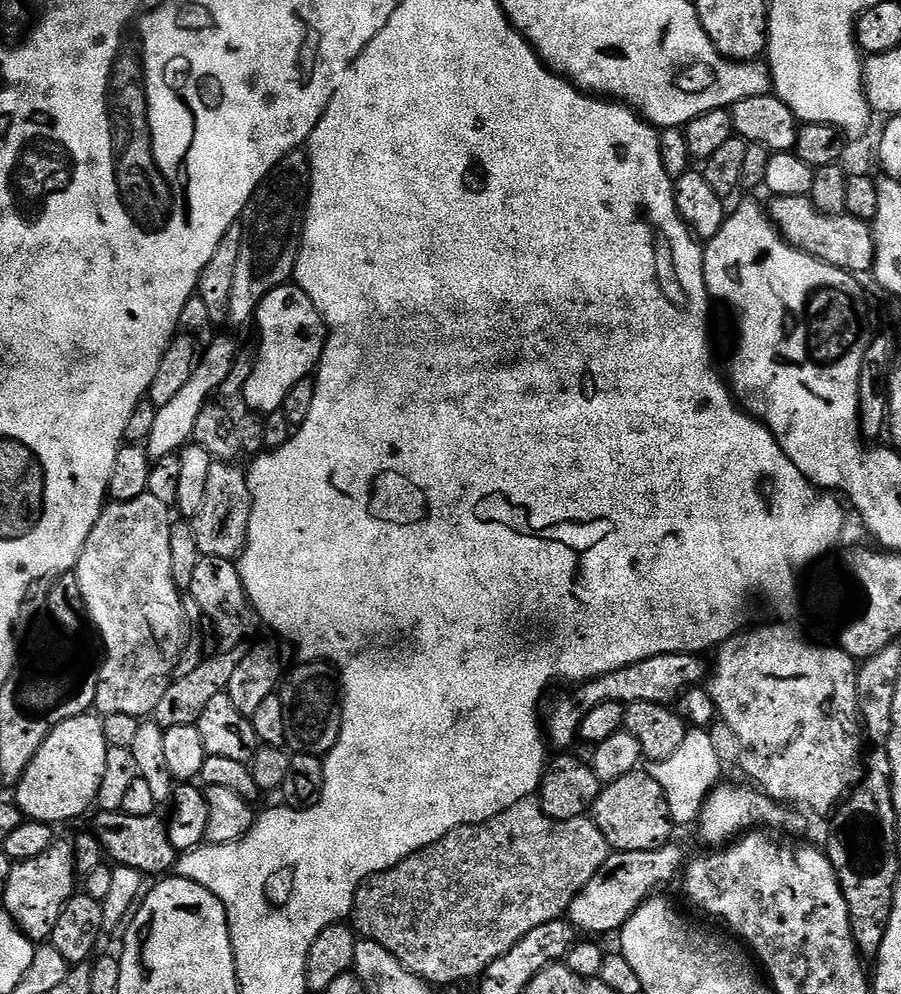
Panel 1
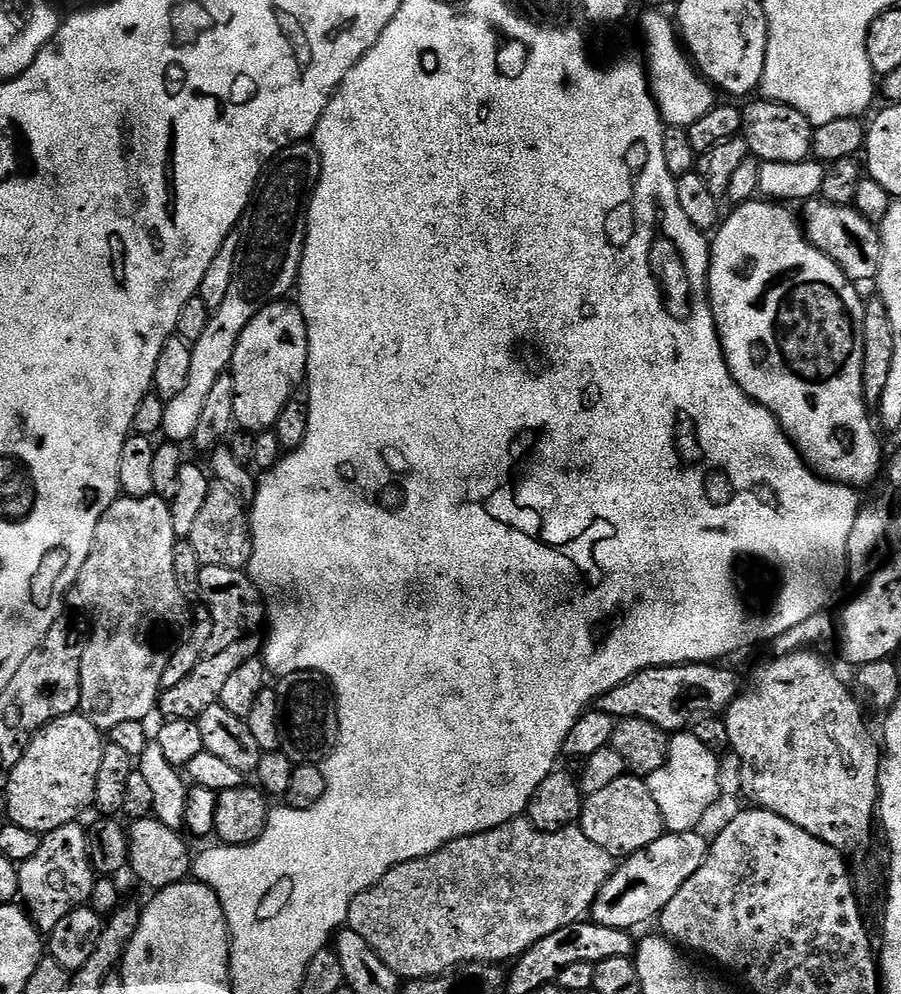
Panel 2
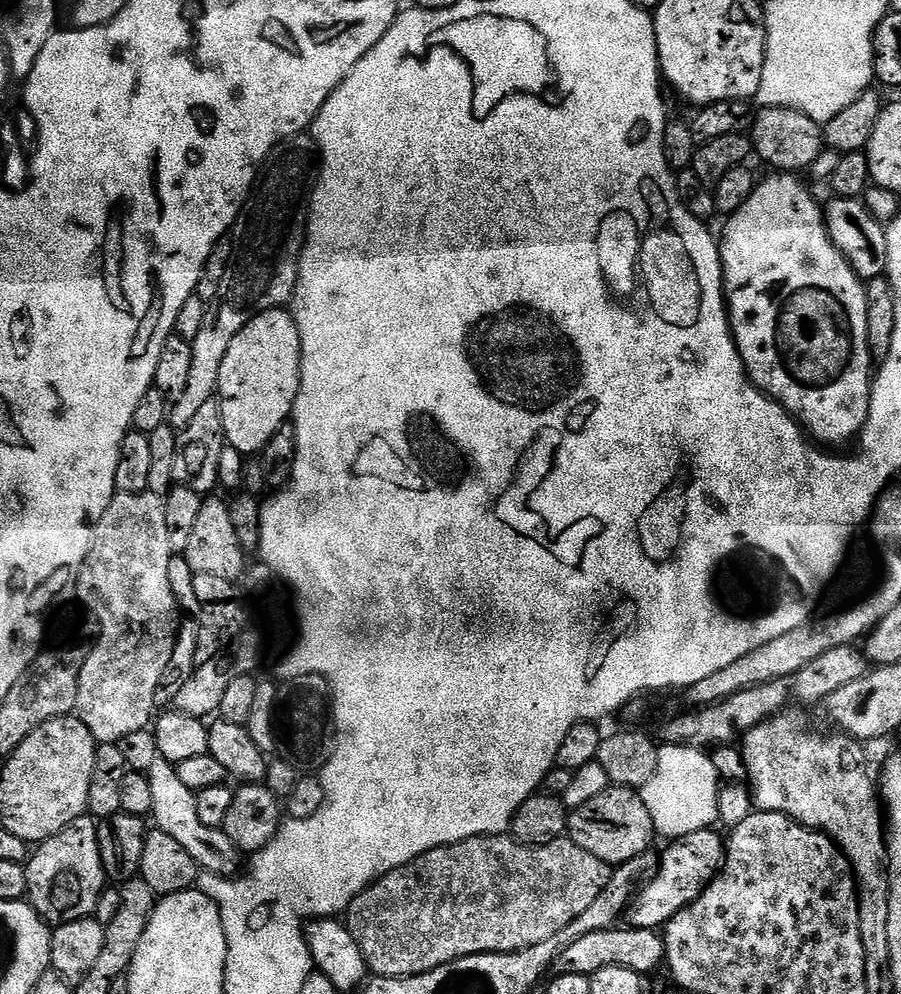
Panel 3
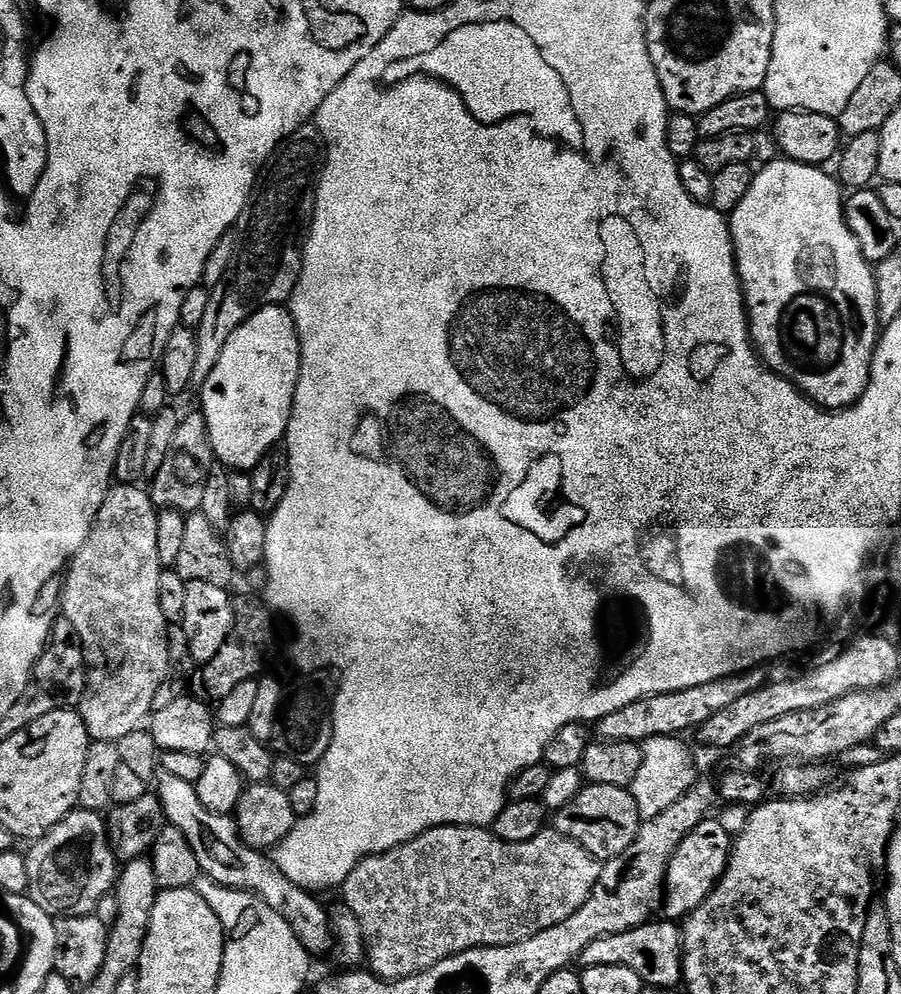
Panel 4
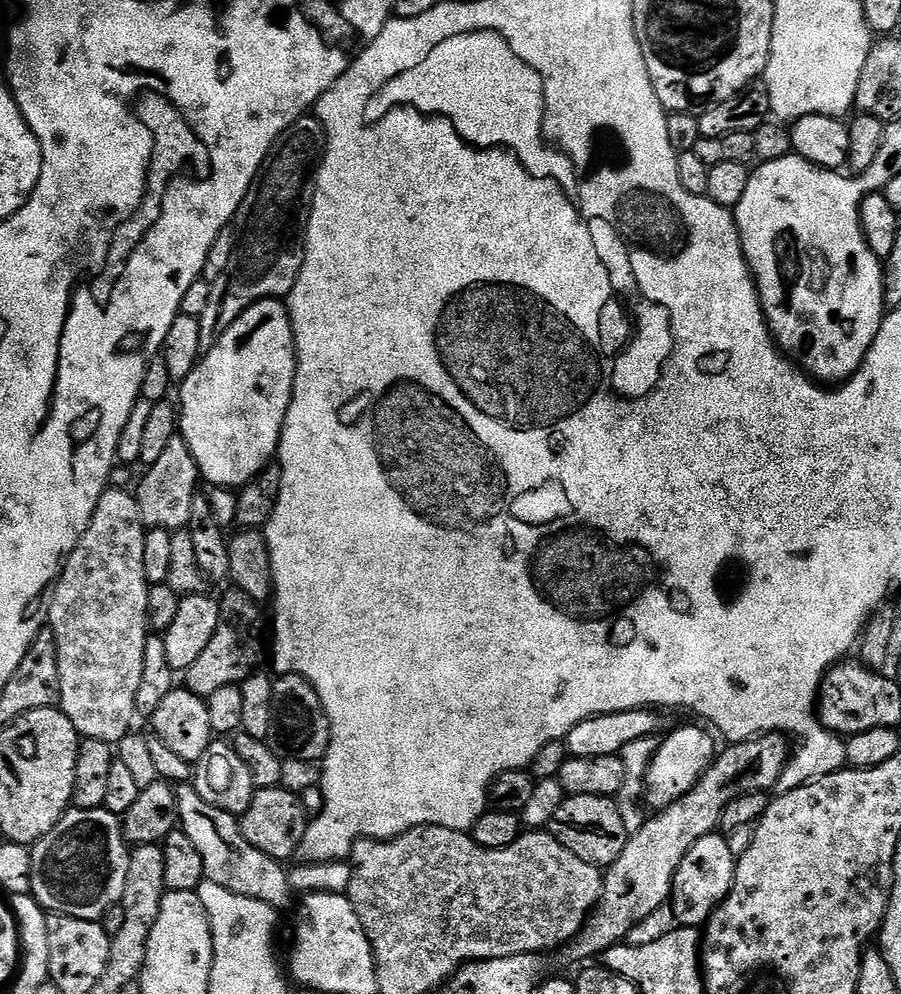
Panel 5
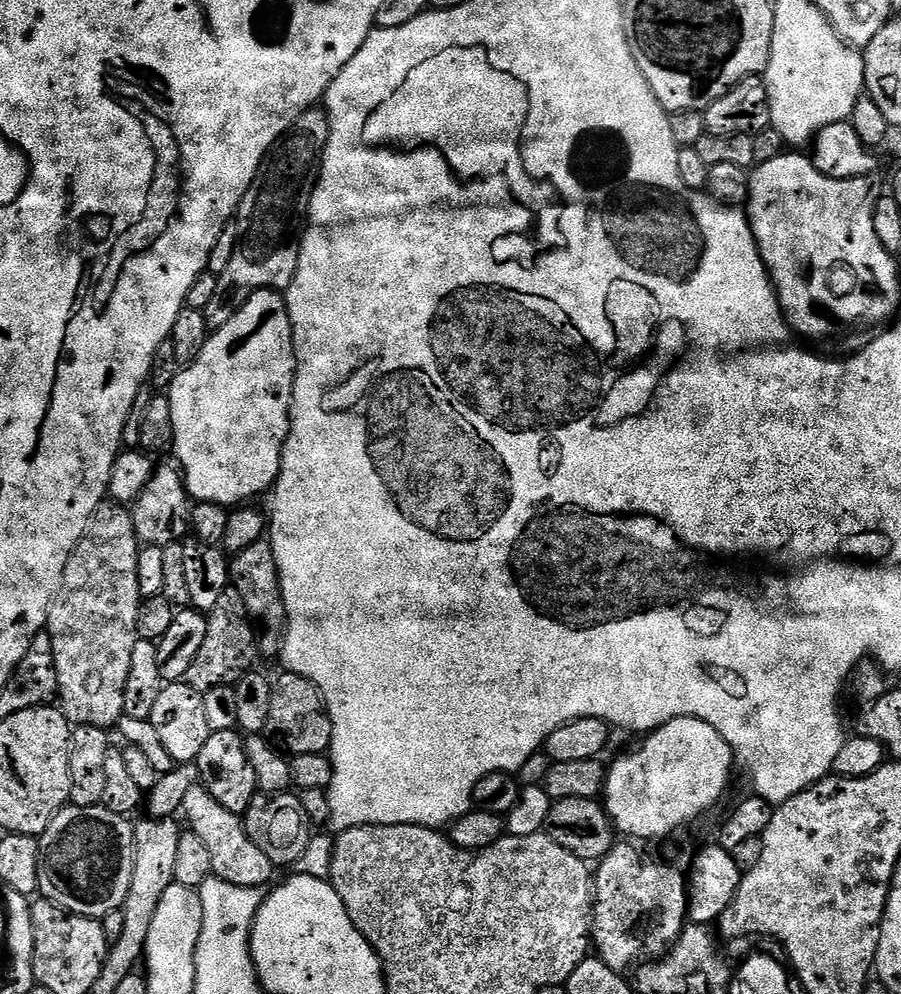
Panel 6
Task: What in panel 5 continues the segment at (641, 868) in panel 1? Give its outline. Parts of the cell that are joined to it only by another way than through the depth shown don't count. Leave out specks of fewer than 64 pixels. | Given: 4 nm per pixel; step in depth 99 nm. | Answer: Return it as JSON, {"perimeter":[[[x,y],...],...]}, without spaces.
{"perimeter":[[[719,831],[706,834],[706,838],[698,838],[698,842],[690,846],[690,854],[682,858],[682,866],[678,866],[672,879],[670,909],[676,915],[675,923],[679,927],[700,928],[707,924],[712,911],[723,904],[730,894],[737,859],[737,856],[730,854],[727,835]]]}

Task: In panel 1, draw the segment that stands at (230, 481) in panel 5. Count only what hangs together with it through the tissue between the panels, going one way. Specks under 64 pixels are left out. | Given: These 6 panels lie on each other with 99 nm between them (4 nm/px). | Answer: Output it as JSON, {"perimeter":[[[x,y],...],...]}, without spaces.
{"perimeter":[[[289,282],[270,290],[270,294],[266,294],[266,298],[262,298],[262,302],[256,308],[255,324],[256,336],[260,339],[260,345],[254,348],[253,370],[243,388],[242,400],[248,407],[245,409],[252,414],[279,412],[286,402],[286,394],[290,394],[290,390],[294,390],[294,386],[298,386],[300,380],[309,379],[320,363],[322,321],[314,302],[310,302],[310,298],[295,282]]]}

